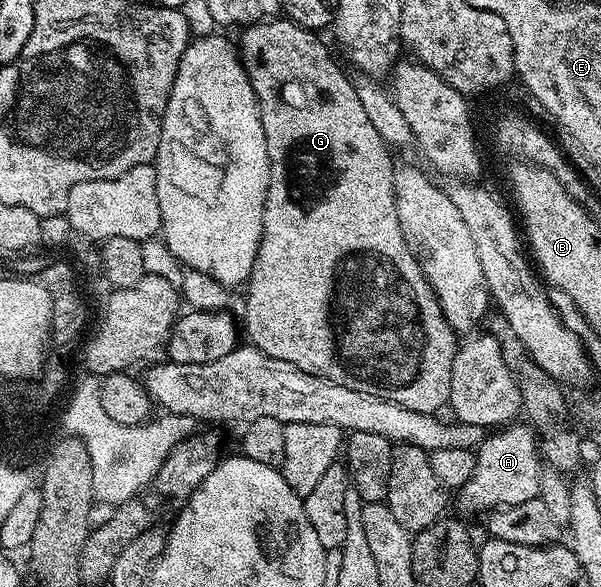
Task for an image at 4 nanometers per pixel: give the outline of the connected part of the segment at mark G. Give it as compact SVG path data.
M269 18L258 24L247 25L243 29L238 43L238 55L244 65L250 86L260 104L262 130L266 134L266 146L270 158L270 186L266 190L264 203L264 233L260 239L260 249L252 272L246 281L248 297L244 300L244 328L253 345L262 349L270 358L282 358L282 362L294 362L298 370L338 382L338 386L350 386L366 394L381 396L393 400L409 410L427 413L439 413L440 407L448 404L450 394L450 374L454 366L458 347L457 333L446 322L442 306L434 294L428 279L420 269L420 261L409 248L398 222L398 206L394 194L394 163L389 144L374 130L369 115L362 108L362 101L356 93L356 84L348 81L348 76L336 65L328 48L319 40L311 28L303 28L287 18Z

